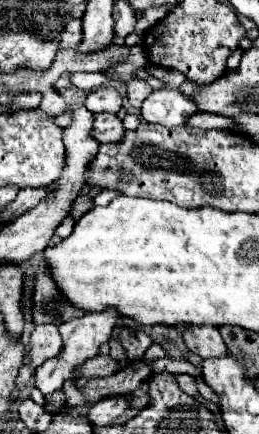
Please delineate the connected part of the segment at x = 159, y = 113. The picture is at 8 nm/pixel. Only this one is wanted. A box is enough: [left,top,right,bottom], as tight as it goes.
[141,88,201,128]

